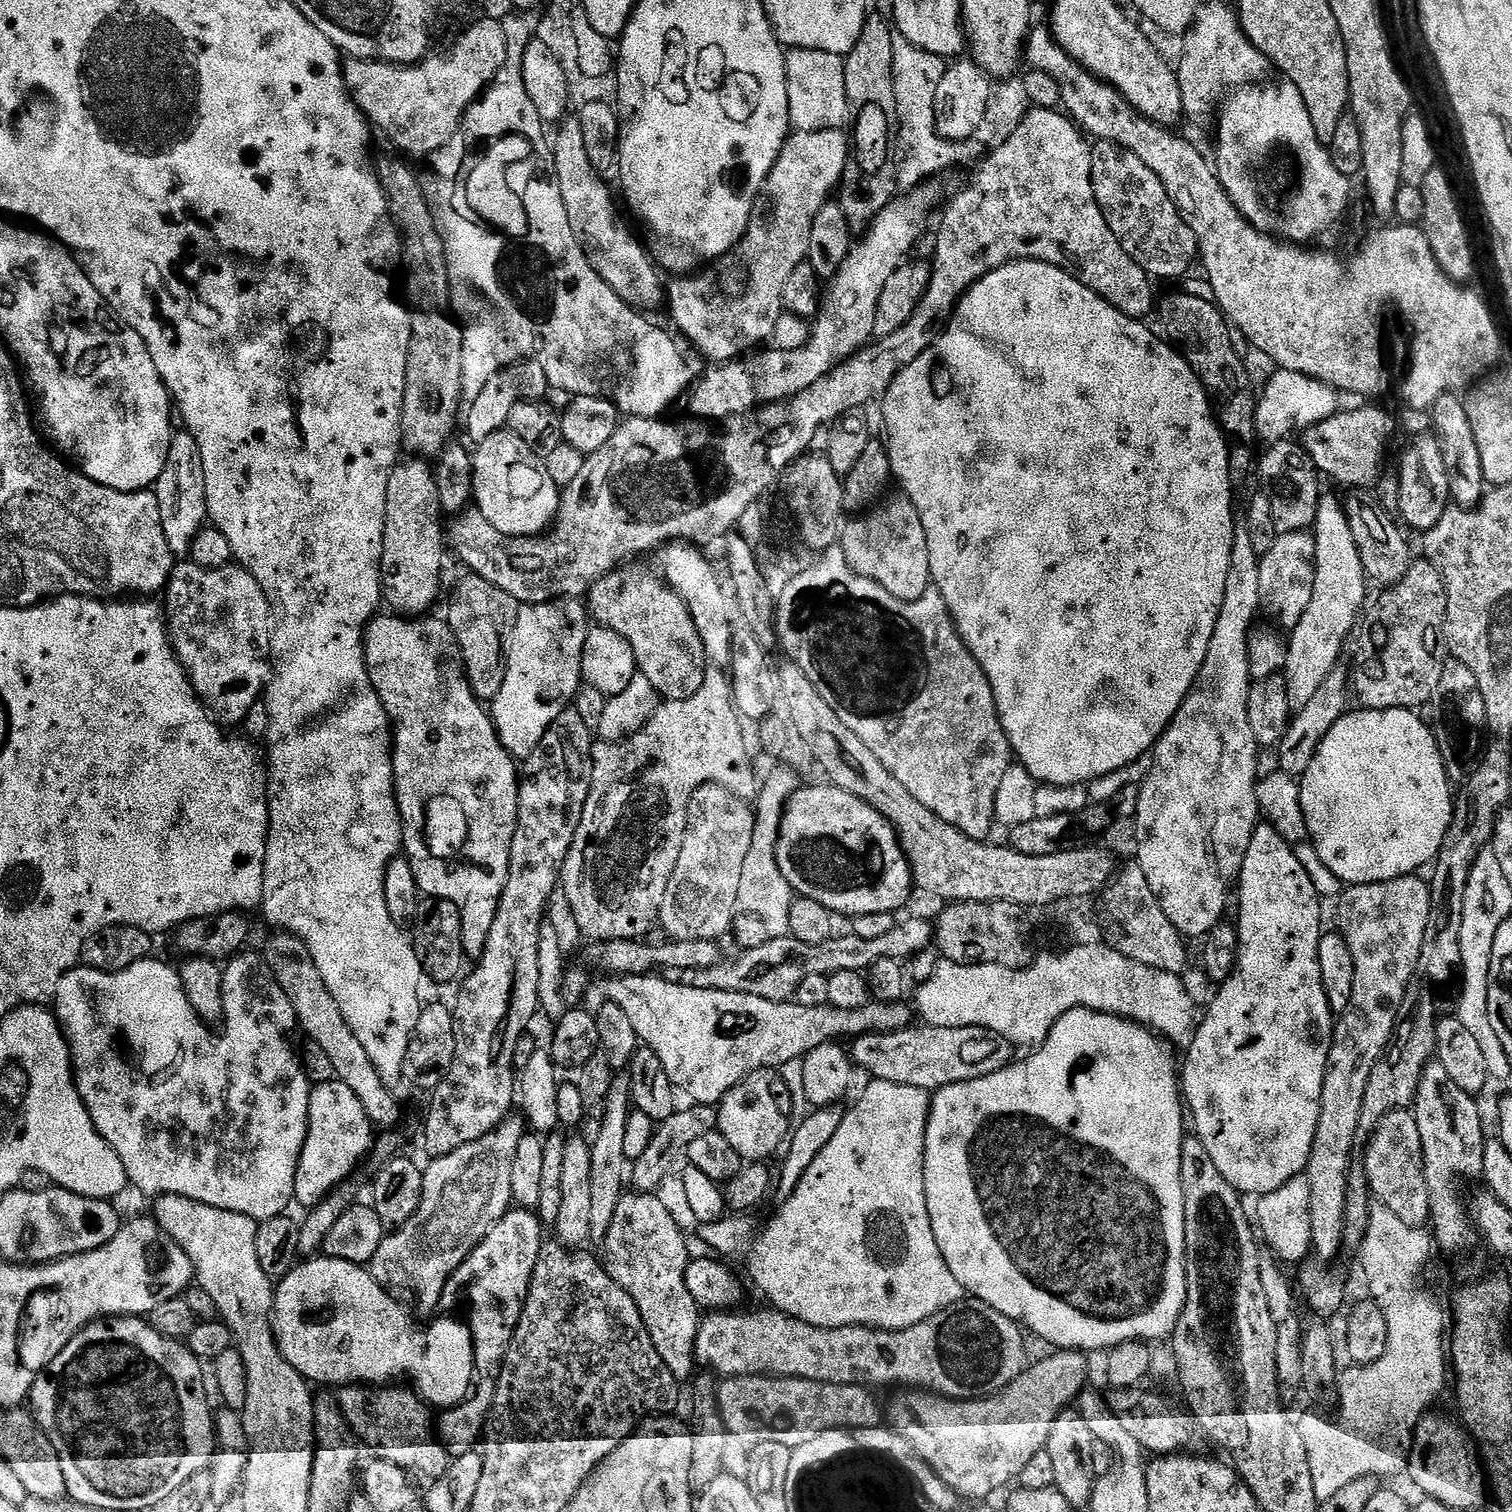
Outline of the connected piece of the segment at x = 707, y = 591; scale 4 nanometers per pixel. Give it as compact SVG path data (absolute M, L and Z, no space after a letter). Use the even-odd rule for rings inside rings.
M669 542L655 553L655 571L665 584L684 599L684 605L692 615L694 626L702 638L704 654L709 665L721 670L732 663L732 637L734 627L728 621L728 604L724 601L724 592L720 589L720 580L712 569L712 564L703 556L699 547L687 542Z

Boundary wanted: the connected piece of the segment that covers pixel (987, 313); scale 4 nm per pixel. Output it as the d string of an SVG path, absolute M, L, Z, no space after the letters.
M1015 260L1006 266L987 272L961 296L947 317L947 324L948 329L944 333L941 331L929 344L928 349L918 354L914 362L910 362L910 366L897 373L882 393L885 436L883 439L886 441L888 457L892 463L892 474L895 483L898 482L904 487L901 488L903 495L907 496L910 502L914 502L918 518L922 518L922 530L926 530L926 546L930 549L932 584L942 594L962 642L968 647L970 654L974 654L994 690L994 702L998 706L1002 730L1006 730L1006 738L1012 743L1015 759L1041 785L1053 784L1059 788L1075 784L1087 786L1111 772L1123 773L1127 764L1134 763L1139 756L1147 757L1151 753L1156 747L1156 741L1168 729L1174 714L1178 714L1186 694L1190 694L1202 670L1202 662L1206 662L1206 650L1210 650L1210 638L1214 638L1214 626L1218 626L1218 614L1222 610L1222 594L1226 594L1226 574L1230 574L1230 550L1232 539L1236 536L1236 520L1234 515L1232 516L1234 481L1228 468L1230 444L1214 415L1209 393L1194 374L1194 370L1185 362L1184 357L1171 344L1161 339L1153 329L1152 333L1144 322L1122 314L1114 306L1110 306L1110 302L1094 294L1094 290L1090 290L1082 281L1075 280L1058 266L1050 266L1037 260Z

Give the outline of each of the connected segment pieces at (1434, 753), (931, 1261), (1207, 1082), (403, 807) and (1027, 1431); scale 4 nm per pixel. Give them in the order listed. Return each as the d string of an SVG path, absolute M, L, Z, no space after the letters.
M1406 708L1349 711L1326 734L1309 769L1299 777L1310 843L1341 885L1377 884L1410 876L1419 873L1423 864L1431 865L1440 853L1452 825L1454 788L1431 727L1416 716Z
M872 1080L869 1088L860 1096L860 1101L851 1109L847 1109L842 1126L838 1126L838 1134L830 1138L826 1150L810 1162L810 1170L802 1174L802 1182L794 1190L789 1200L783 1201L776 1212L776 1217L764 1228L764 1233L754 1239L754 1228L747 1217L725 1216L713 1223L701 1224L696 1234L710 1245L715 1255L744 1259L748 1262L748 1272L752 1280L764 1291L769 1305L777 1312L785 1312L787 1316L798 1318L810 1326L819 1328L842 1328L844 1326L862 1326L863 1328L884 1328L887 1332L902 1330L943 1312L951 1304L958 1303L965 1295L965 1290L950 1274L950 1266L946 1266L946 1258L942 1258L942 1250L938 1250L938 1242L934 1238L934 1226L930 1222L930 1210L926 1206L926 1190L924 1189L924 1143L928 1129L929 1093L917 1088L898 1086L894 1082Z
M1267 822L1256 825L1256 832L1250 838L1250 847L1246 850L1246 858L1242 858L1242 870L1238 881L1238 900L1240 896L1240 924L1238 923L1239 948L1237 950L1236 967L1227 981L1219 985L1195 1029L1194 1035L1187 1045L1188 1057L1182 1060L1182 1099L1190 1113L1190 1120L1196 1123L1195 1135L1200 1137L1202 1146L1214 1158L1214 1166L1218 1166L1222 1178L1230 1182L1237 1192L1259 1198L1270 1194L1270 1190L1278 1190L1278 1186L1286 1186L1295 1176L1307 1169L1308 1159L1314 1146L1314 1138L1318 1134L1318 1118L1322 1106L1322 1088L1328 1073L1328 1055L1332 1049L1332 1033L1334 1031L1334 1013L1328 1004L1326 990L1322 986L1322 970L1318 966L1318 946L1322 935L1320 928L1320 907L1322 901L1316 895L1314 882L1310 882L1310 874L1302 862L1298 862L1296 849L1282 838Z
M396 614L384 615L377 615L372 623L365 627L364 661L368 667L372 688L378 694L389 721L394 725L392 765L396 779L396 801L404 835L403 851L413 868L419 891L425 897L454 902L454 906L458 906L462 918L464 955L468 958L478 958L484 953L484 947L490 938L490 928L494 926L494 918L498 914L498 906L510 870L510 846L514 842L514 830L518 822L518 790L520 789L518 764L512 754L504 749L489 709L476 699L471 686L468 685L468 678L464 675L464 660L460 657L460 647L447 623L443 619L428 620L432 618L401 618Z
M1056 1350L1053 1356L1048 1356L1045 1360L1040 1360L1037 1364L1029 1363L1021 1372L1019 1378L1013 1384L996 1393L994 1396L985 1396L979 1400L949 1400L947 1396L939 1394L929 1394L924 1390L908 1390L905 1396L900 1396L892 1404L892 1421L891 1427L898 1434L902 1434L902 1438L906 1438L906 1442L910 1442L910 1446L931 1466L936 1472L938 1478L942 1478L942 1482L946 1482L946 1486L950 1486L950 1490L954 1490L965 1501L968 1500L984 1500L987 1496L995 1494L999 1488L1007 1489L1021 1474L1025 1468L1026 1462L1030 1462L1030 1458L1034 1458L1034 1454L1045 1451L1048 1446L1048 1435L1050 1434L1050 1426L1054 1426L1054 1422L1060 1416L1061 1412L1069 1407L1068 1404L1077 1399L1080 1393L1085 1391L1088 1380L1088 1360L1089 1357L1083 1352L1075 1350Z

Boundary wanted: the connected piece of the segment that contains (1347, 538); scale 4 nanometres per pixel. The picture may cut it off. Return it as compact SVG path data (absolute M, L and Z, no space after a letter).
M1328 494L1321 495L1314 525L1314 537L1316 539L1316 569L1314 570L1313 593L1302 620L1288 636L1288 657L1282 673L1286 682L1286 690L1290 694L1290 706L1293 713L1300 712L1302 706L1308 705L1310 698L1314 698L1314 694L1322 690L1322 682L1326 682L1328 675L1341 663L1340 655L1344 652L1344 643L1347 642L1351 632L1353 635L1361 619L1362 609L1365 607L1364 595L1367 594L1368 588L1370 589L1369 581L1364 574L1362 558L1358 554L1358 542L1354 542L1348 515L1344 513L1344 505L1339 499L1336 501Z

